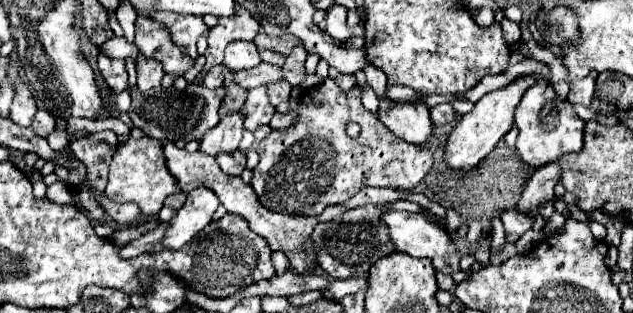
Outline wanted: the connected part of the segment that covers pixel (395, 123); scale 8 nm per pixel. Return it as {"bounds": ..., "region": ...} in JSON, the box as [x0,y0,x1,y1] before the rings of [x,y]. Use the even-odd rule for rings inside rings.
{"bounds":[378,99,434,145],"region":[[[422,99],[414,103],[394,103],[392,107],[386,107],[386,103],[380,101],[378,119],[402,141],[426,145],[432,137],[434,125]]]}

